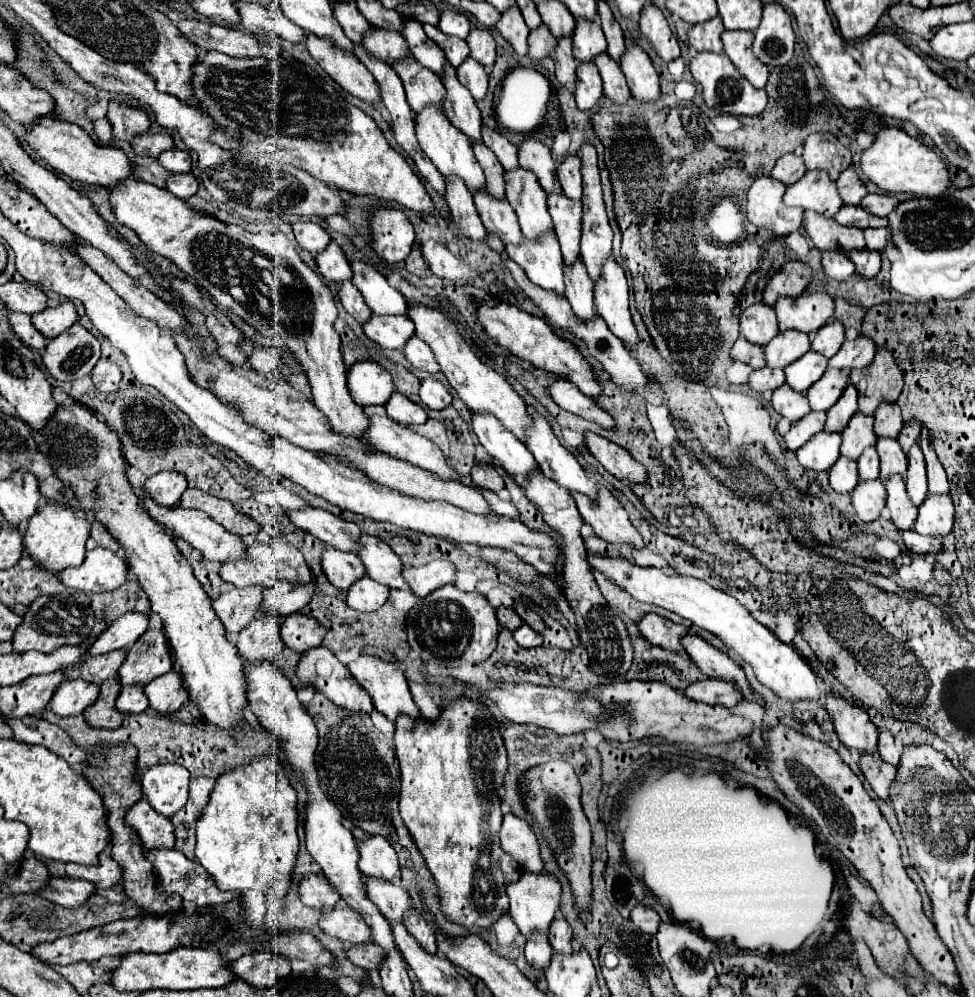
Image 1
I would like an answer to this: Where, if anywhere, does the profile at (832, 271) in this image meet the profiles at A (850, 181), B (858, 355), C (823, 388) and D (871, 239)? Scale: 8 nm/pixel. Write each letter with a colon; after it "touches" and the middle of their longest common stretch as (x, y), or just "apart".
A: apart
B: apart
C: apart
D: apart

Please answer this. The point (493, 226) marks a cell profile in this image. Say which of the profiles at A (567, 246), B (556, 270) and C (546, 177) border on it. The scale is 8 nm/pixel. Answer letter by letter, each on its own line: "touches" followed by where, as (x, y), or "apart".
A: apart
B: touches (515, 245)
C: apart

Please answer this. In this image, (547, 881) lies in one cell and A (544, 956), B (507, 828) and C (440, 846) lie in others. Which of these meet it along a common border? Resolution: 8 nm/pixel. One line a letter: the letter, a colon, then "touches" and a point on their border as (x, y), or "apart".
A: touches (537, 933)
B: touches (533, 873)
C: touches (506, 893)

